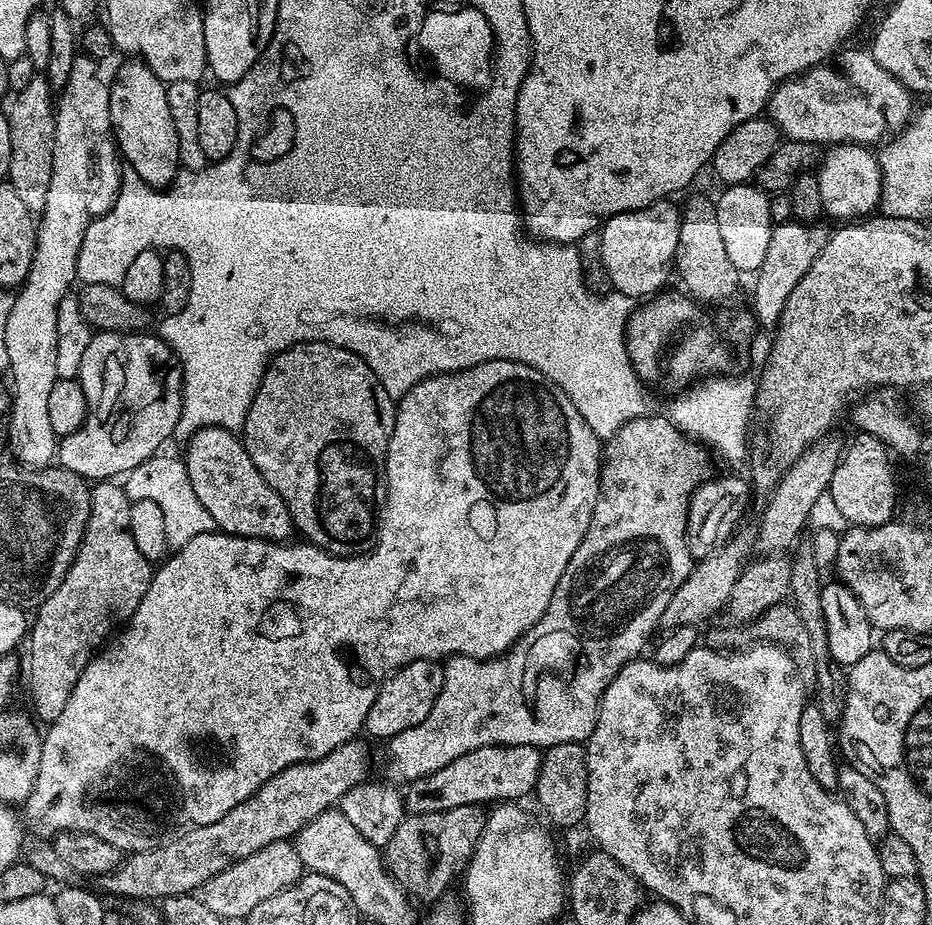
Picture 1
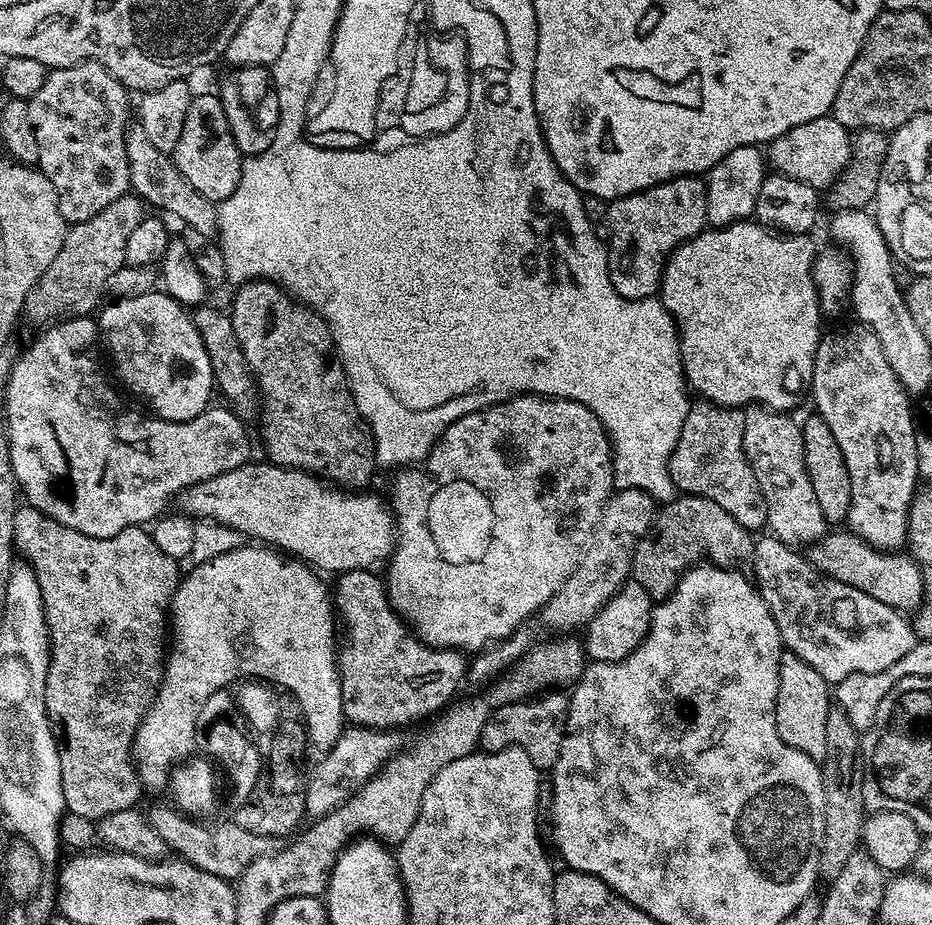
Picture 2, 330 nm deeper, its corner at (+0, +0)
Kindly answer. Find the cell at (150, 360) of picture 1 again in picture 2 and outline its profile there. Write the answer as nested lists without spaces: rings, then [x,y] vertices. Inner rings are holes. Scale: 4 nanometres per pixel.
[[[163,290],[138,294],[134,298],[116,298],[111,302],[113,304],[105,303],[99,309],[98,328],[102,333],[102,344],[108,347],[108,352],[116,363],[116,372],[120,375],[121,382],[138,399],[145,400],[152,407],[149,408],[151,415],[159,416],[161,420],[181,424],[202,414],[209,407],[211,400],[208,399],[212,392],[214,396],[210,354],[206,354],[206,346],[184,305]]]

